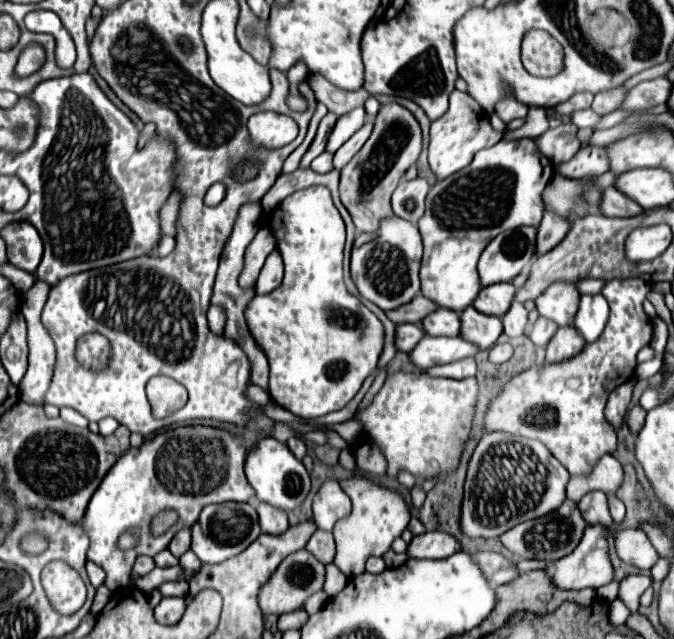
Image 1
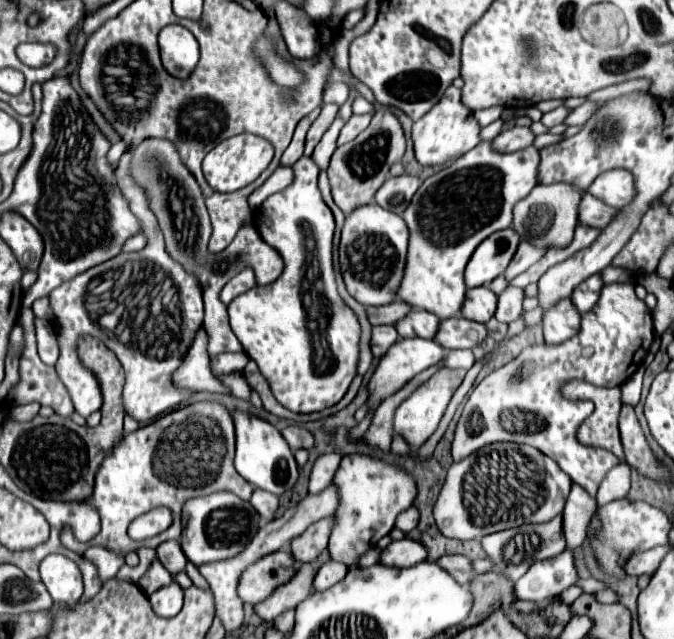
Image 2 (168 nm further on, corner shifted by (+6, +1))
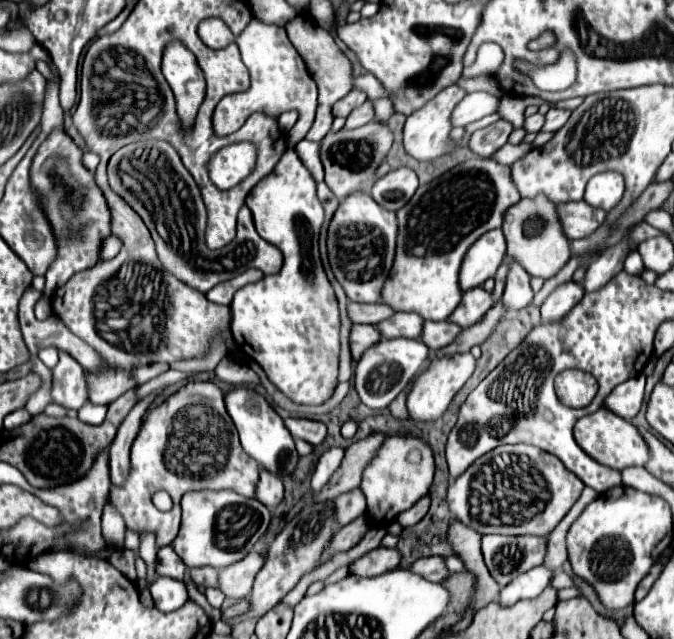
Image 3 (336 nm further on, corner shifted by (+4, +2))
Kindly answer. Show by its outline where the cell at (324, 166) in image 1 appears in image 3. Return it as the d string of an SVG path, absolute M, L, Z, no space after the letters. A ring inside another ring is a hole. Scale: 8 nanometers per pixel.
M292 148L280 158L274 174L268 174L264 182L254 186L246 198L246 206L252 210L258 234L280 248L284 254L284 266L274 276L264 276L256 284L246 284L234 294L230 304L232 336L236 346L254 358L270 382L296 404L324 404L332 398L338 386L338 360L340 360L340 310L334 296L334 288L324 272L318 238L324 222L324 208L316 196L316 180L310 170L302 164Z

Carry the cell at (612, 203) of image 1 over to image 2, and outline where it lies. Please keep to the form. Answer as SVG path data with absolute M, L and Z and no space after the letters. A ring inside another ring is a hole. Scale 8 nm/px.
M584 193L584 199L580 201L580 219L578 219L578 223L584 223L588 227L604 229L610 223L610 219L614 217L614 213L616 213L616 209L608 207L606 203L592 197L590 193Z

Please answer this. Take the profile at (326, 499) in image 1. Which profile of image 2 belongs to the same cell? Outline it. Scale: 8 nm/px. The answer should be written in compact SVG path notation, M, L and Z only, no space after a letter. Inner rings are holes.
M324 453L316 459L310 473L310 493L320 493L334 479L334 473L342 461L340 453Z

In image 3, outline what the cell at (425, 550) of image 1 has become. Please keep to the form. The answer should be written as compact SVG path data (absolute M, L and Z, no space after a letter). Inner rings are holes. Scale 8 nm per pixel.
M380 546L378 550L370 550L370 554L364 554L362 558L354 560L350 564L350 574L358 576L380 576L384 572L396 570L400 566L402 554L398 548L384 548Z

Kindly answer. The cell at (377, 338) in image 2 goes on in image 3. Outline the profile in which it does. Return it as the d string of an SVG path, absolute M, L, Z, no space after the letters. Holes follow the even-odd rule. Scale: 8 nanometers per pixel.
M354 324L352 326L352 334L350 334L350 348L352 348L352 358L354 362L358 362L362 358L362 354L378 344L382 338L380 330L376 326L366 326L366 324Z

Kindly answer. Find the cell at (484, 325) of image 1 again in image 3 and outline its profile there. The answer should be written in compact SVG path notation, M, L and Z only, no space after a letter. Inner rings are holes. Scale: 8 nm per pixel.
M450 320L442 322L426 322L422 330L422 342L430 346L430 350L440 350L454 342L454 338L462 332L462 328Z

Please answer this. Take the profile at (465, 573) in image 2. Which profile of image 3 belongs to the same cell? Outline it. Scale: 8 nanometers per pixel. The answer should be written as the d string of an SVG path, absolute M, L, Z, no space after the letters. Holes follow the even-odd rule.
M430 556L430 558L422 558L418 562L414 562L410 566L416 574L422 574L424 578L430 578L432 582L446 582L446 578L450 576L446 564L444 564L444 558L442 556Z

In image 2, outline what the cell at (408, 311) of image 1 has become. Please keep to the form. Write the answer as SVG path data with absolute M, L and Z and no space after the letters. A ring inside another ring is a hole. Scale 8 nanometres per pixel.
M396 299L388 305L380 307L366 307L366 315L370 325L394 325L398 319L402 319L410 311L410 305Z

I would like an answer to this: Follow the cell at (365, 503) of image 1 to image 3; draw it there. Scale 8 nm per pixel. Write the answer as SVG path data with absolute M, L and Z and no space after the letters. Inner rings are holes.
M390 436L382 442L382 446L376 450L372 462L362 472L362 484L360 490L366 496L366 518L370 526L386 528L394 522L394 518L412 508L418 498L424 498L430 490L434 476L434 458L430 448L424 446L420 438L400 438Z

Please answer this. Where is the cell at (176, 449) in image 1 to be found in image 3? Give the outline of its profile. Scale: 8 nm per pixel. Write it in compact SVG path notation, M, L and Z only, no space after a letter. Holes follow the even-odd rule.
M190 382L174 396L170 396L164 404L150 410L146 414L140 432L130 448L130 472L122 486L110 486L110 504L120 512L126 522L126 528L136 534L152 532L156 534L156 546L170 546L178 536L178 514L180 514L180 498L190 490L234 490L246 498L252 498L258 484L258 466L250 462L242 454L242 446L238 442L238 432L234 428L232 418L224 408L224 394L212 382ZM158 490L168 490L174 508L170 512L160 512L152 504L152 494Z

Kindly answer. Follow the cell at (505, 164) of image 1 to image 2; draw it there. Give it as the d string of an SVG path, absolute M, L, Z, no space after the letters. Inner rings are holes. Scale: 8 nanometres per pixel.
M484 141L466 155L462 155L460 159L456 159L452 165L428 177L412 197L406 211L402 213L402 219L406 221L410 231L410 239L408 239L406 269L404 269L404 279L400 283L398 299L406 301L414 309L422 307L430 311L438 315L438 319L448 319L452 315L458 315L464 303L464 293L466 293L464 267L470 255L488 235L512 225L512 207L536 187L538 161L540 157L534 147L526 147L524 151L514 151L514 153L496 153L490 149L490 143Z

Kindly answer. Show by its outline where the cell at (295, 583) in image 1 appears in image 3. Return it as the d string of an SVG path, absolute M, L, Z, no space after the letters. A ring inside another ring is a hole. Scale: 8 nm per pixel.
M252 550L240 562L236 562L228 568L222 568L220 570L220 582L222 582L220 590L226 594L226 598L236 598L236 600L248 598L254 578L262 570L264 562L266 562L266 556Z

